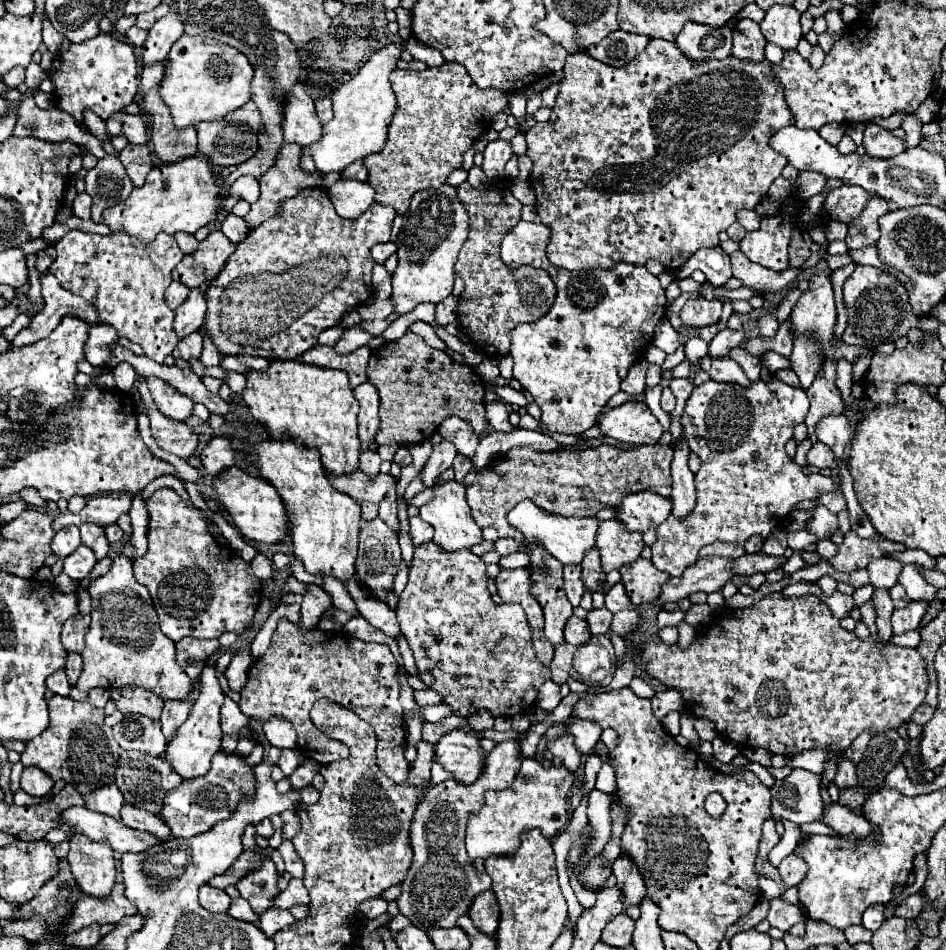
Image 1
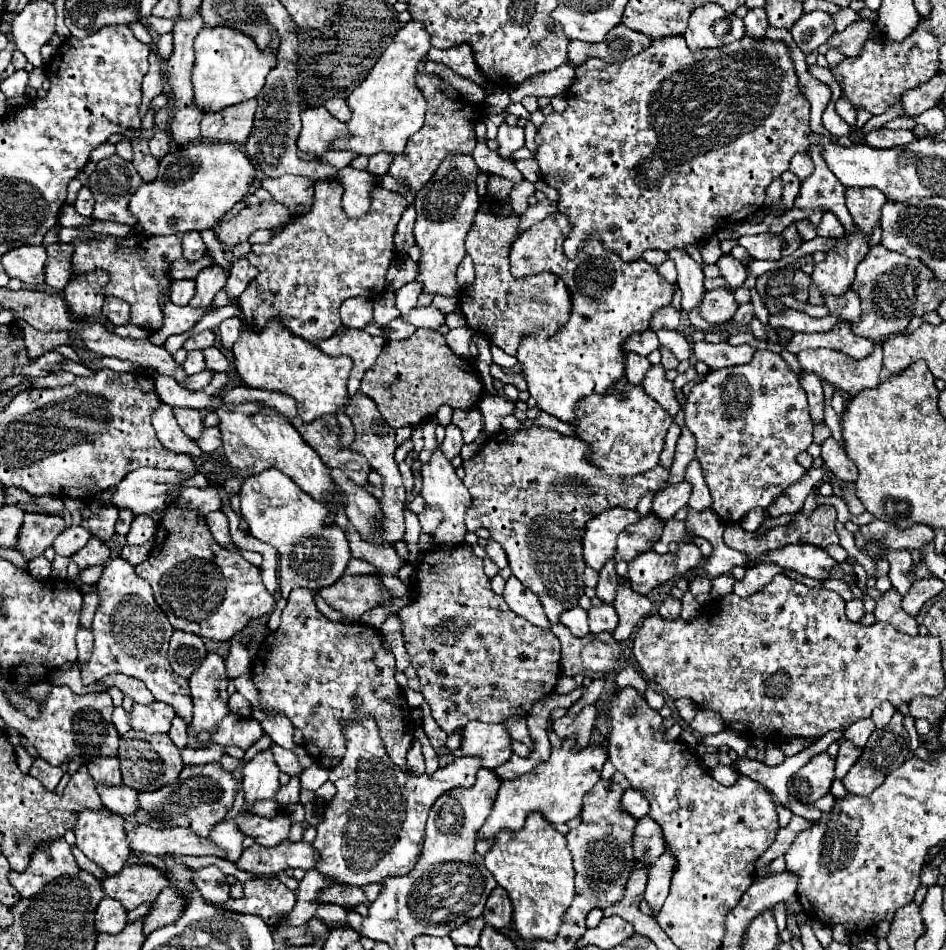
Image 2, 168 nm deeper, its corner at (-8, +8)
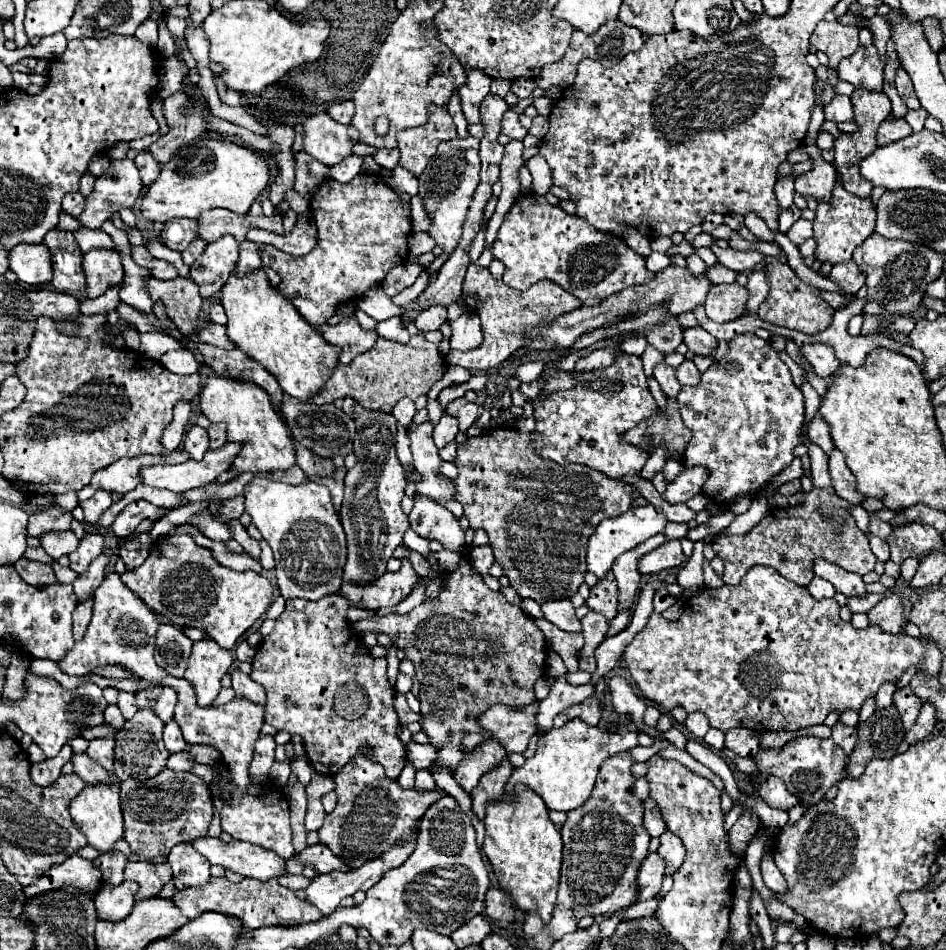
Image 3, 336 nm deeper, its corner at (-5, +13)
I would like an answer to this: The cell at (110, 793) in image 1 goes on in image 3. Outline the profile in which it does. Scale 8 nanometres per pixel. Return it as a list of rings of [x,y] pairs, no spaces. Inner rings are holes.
[[[113,735],[97,737],[97,739],[89,741],[87,755],[89,755],[93,761],[97,761],[99,765],[103,765],[103,767],[111,773],[111,771],[113,771],[113,747],[115,747]]]

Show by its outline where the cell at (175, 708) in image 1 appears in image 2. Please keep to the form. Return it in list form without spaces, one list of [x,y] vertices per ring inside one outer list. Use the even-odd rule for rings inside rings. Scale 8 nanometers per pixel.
[[[176,716],[174,722],[172,722],[172,730],[168,734],[172,738],[172,742],[178,746],[178,748],[186,748],[186,722]]]

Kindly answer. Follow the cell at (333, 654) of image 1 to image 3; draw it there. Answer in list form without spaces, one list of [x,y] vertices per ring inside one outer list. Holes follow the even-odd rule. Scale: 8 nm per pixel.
[[[333,593],[321,601],[287,601],[281,617],[275,619],[271,635],[259,645],[255,659],[251,663],[251,679],[261,683],[267,691],[265,701],[265,723],[273,725],[277,731],[287,731],[291,735],[301,735],[305,741],[307,759],[313,769],[321,775],[335,775],[343,765],[357,757],[359,749],[369,747],[371,759],[385,769],[389,779],[397,779],[405,765],[405,747],[399,741],[395,729],[399,725],[393,699],[395,691],[387,679],[387,661],[373,659],[369,647],[355,635],[343,619],[349,609],[345,597]]]

